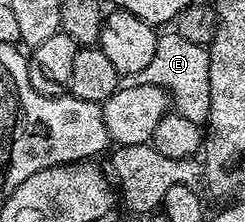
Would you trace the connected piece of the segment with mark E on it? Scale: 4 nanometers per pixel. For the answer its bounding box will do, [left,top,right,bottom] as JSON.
[126,30,211,125]

